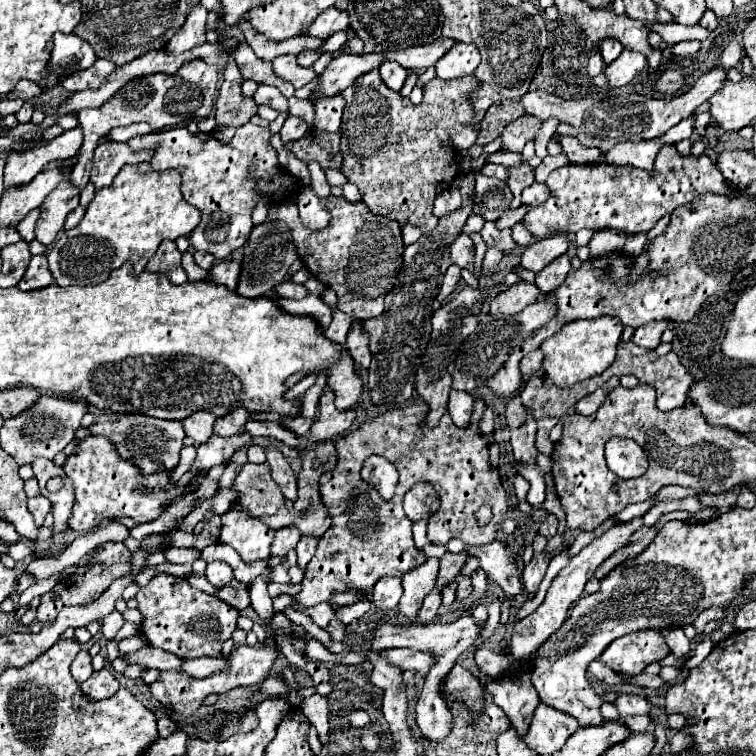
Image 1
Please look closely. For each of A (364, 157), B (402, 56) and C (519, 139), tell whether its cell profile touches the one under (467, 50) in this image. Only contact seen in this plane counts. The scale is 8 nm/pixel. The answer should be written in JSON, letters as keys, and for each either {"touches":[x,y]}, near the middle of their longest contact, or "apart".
{"A":{"touches":[453,78]},"B":{"touches":[445,54]},"C":"apart"}

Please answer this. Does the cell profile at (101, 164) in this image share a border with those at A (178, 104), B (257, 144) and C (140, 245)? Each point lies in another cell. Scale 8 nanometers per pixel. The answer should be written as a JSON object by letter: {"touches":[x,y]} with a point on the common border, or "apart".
{"A":{"touches":[92,161]},"B":{"touches":[142,149]},"C":{"touches":[115,176]}}

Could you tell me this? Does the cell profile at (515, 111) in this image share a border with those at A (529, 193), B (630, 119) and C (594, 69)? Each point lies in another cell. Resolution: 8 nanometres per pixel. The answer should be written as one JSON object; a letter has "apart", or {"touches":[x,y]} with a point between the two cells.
{"A":"apart","B":{"touches":[522,107]},"C":"apart"}

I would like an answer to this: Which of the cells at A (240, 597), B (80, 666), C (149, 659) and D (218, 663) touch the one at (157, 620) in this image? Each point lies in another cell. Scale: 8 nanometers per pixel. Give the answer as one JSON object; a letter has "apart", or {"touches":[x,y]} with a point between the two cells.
{"A":{"touches":[227,603]},"B":"apart","C":{"touches":[167,651]},"D":{"touches":[202,656]}}

